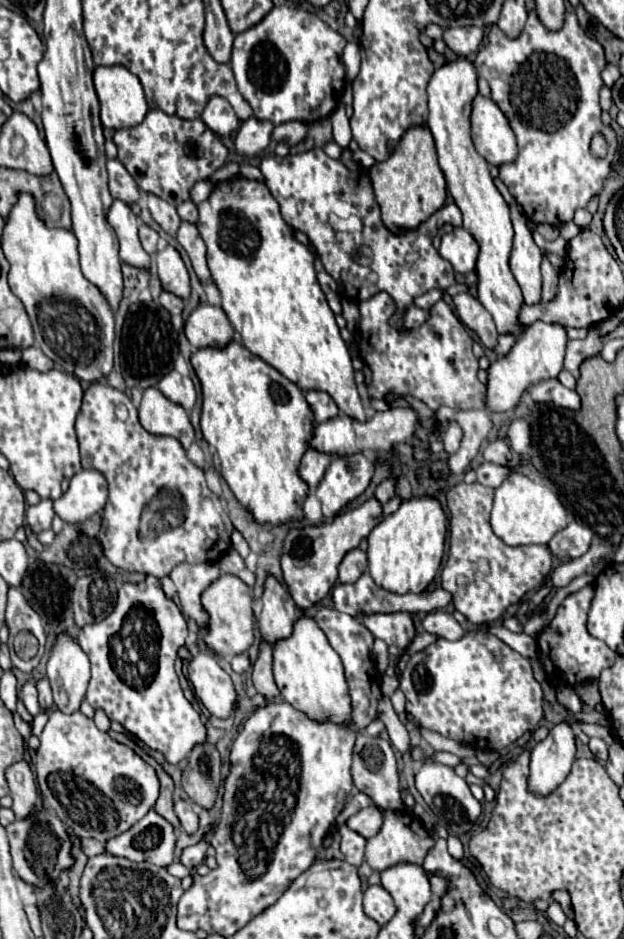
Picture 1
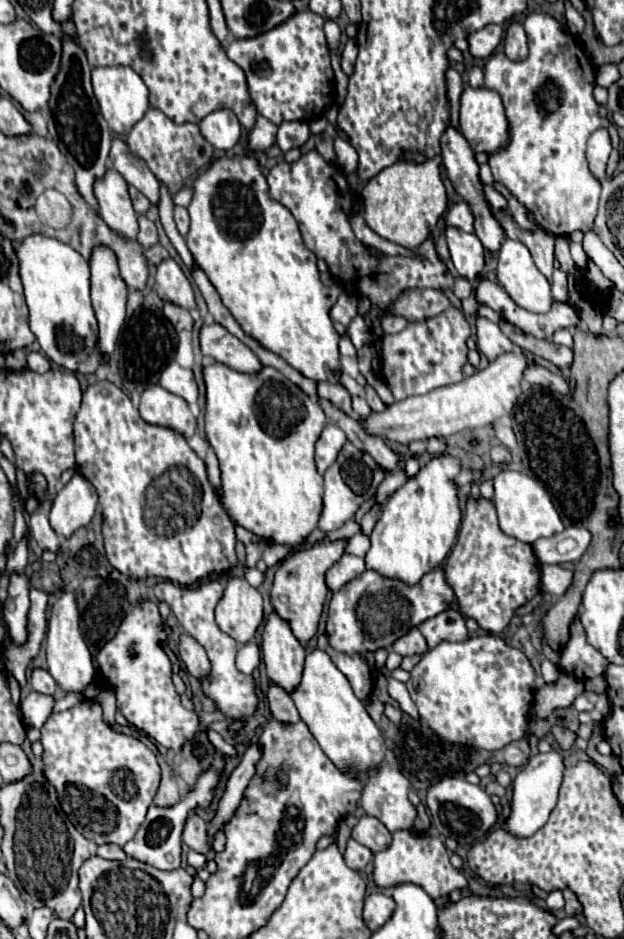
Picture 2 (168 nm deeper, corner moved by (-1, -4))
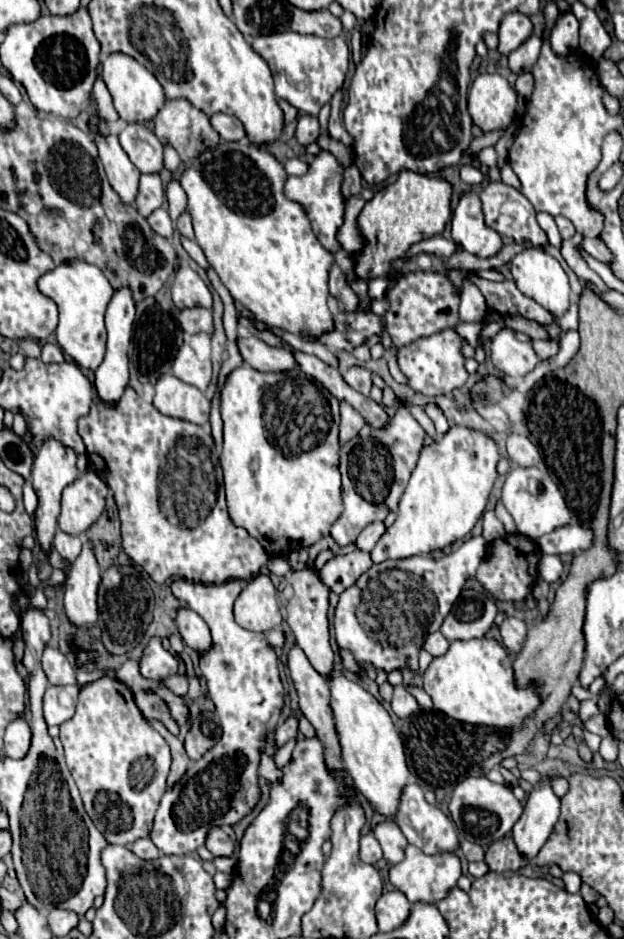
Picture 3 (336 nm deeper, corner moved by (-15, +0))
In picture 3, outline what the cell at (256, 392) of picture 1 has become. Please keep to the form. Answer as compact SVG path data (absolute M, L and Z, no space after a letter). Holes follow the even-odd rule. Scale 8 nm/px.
M238 367L230 373L224 389L222 389L222 421L224 421L224 449L220 455L220 465L224 471L224 489L228 499L228 515L236 527L244 527L254 539L262 543L262 547L270 555L286 555L296 547L310 547L328 535L332 523L342 515L342 493L340 493L339 466L339 425L340 408L338 400L323 386L319 385L300 369L284 371L284 373L260 373L256 369Z

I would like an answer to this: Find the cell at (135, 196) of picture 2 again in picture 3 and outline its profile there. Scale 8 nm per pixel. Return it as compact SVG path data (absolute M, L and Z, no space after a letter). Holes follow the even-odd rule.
M158 173L140 175L140 187L138 187L138 195L136 195L136 209L144 217L148 217L162 203L164 203L164 185L160 181L160 175Z

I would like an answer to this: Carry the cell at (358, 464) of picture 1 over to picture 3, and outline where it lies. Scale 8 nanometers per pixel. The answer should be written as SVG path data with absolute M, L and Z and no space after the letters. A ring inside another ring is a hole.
M406 407L388 417L384 427L364 425L364 429L350 441L340 445L340 473L342 473L342 497L344 513L332 525L330 535L338 545L350 545L356 535L374 521L384 521L390 511L398 509L398 501L404 493L410 473L416 467L418 455L424 447L424 429L410 415Z

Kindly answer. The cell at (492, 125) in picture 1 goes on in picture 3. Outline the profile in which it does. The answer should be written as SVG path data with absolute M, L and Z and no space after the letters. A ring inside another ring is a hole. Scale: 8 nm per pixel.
M482 73L468 91L468 111L484 133L508 127L516 111L516 91L498 73Z

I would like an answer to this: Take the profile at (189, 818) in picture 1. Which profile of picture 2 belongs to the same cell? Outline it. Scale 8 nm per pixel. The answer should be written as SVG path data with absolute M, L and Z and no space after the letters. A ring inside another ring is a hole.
M190 813L184 825L184 833L182 833L182 841L200 853L210 853L210 845L208 845L208 827L206 823L196 815Z

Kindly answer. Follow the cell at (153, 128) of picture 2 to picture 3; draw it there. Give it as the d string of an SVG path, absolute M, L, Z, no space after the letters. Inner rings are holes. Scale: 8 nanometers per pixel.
M168 99L154 121L154 133L162 143L170 143L184 161L208 147L214 149L220 141L206 113L186 99Z

